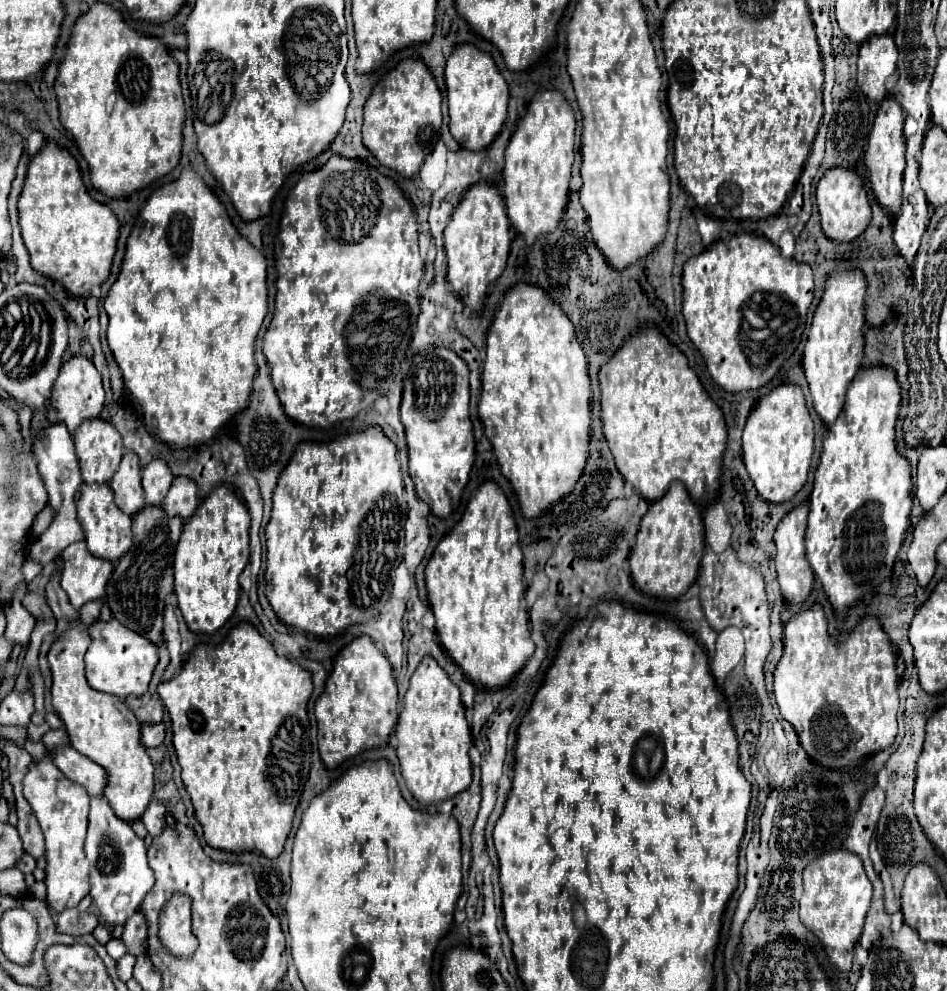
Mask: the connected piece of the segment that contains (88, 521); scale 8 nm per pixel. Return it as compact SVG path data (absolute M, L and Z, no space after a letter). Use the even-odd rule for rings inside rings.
M108 483L82 485L80 487L78 517L82 521L82 527L84 527L84 533L86 533L86 545L88 545L92 555L116 563L126 553L126 549L130 549L130 541L132 541L130 525L132 525L132 519L116 507L114 497L112 497L112 489L110 489Z

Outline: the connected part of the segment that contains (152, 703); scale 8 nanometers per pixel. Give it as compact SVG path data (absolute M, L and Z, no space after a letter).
M150 685L148 693L142 697L128 697L126 703L134 711L138 721L146 721L146 723L162 721L162 701L156 695L156 685Z

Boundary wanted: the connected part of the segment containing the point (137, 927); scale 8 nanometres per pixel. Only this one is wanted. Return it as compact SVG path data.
M138 907L124 925L124 943L128 947L128 953L134 957L140 957L146 953L147 942L146 917L142 917L142 909Z

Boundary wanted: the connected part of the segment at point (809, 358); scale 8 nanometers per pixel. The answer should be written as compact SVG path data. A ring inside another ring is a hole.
M836 271L826 281L824 297L812 319L802 367L808 379L812 405L826 425L832 425L840 415L846 399L846 389L858 373L864 357L864 299L866 281L862 273Z

